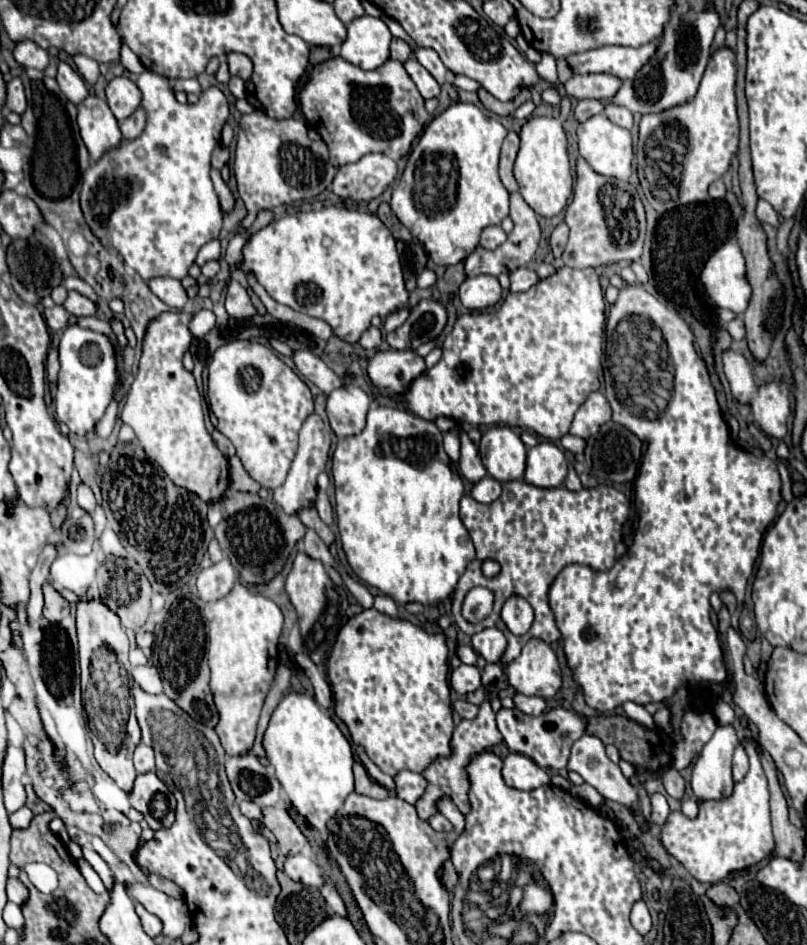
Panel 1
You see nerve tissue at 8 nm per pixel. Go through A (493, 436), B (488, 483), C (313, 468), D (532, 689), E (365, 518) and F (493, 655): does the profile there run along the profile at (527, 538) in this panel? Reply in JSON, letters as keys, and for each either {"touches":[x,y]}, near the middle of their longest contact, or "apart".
{"A":{"touches":[511,480]},"B":{"touches":[491,501]},"C":"apart","D":{"touches":[526,642]},"E":{"touches":[472,543]},"F":{"touches":[502,633]}}

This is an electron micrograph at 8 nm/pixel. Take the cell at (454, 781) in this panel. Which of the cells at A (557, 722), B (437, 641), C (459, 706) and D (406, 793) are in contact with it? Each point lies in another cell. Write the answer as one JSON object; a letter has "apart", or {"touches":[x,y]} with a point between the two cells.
{"A":{"touches":[498,729]},"B":{"touches":[442,756]},"C":{"touches":[474,716]},"D":{"touches":[424,788]}}

